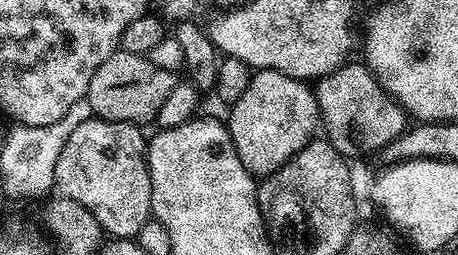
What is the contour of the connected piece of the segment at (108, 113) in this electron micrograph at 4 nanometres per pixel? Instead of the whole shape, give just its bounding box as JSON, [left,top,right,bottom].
[85,50,176,126]

